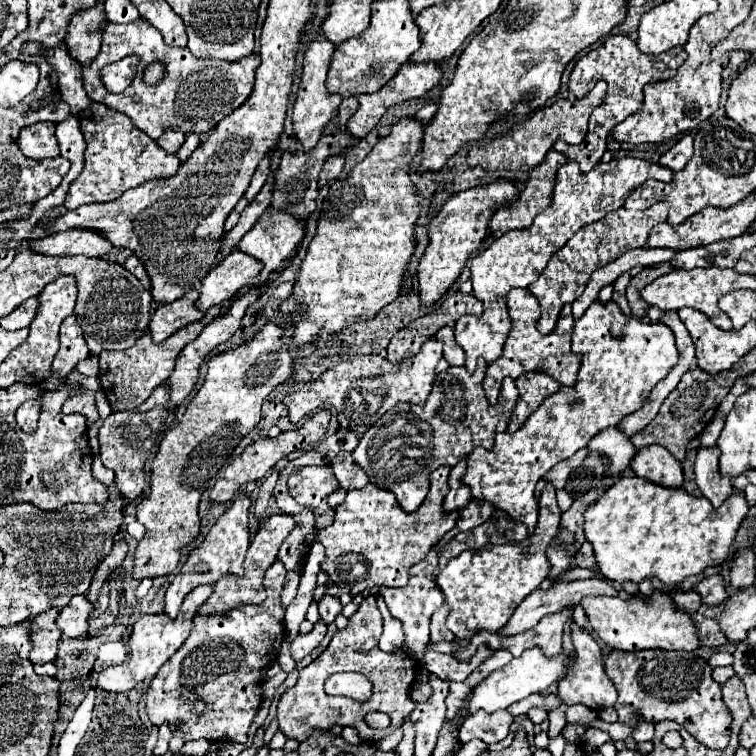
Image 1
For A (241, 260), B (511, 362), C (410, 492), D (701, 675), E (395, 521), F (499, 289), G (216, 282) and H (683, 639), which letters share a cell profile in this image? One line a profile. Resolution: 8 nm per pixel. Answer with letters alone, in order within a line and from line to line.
A G
B
C
D
E
F
H

